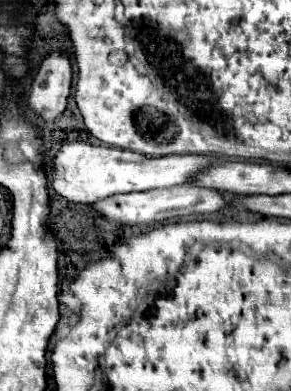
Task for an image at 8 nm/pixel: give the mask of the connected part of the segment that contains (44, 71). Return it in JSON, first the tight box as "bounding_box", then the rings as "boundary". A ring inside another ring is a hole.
{"bounding_box":[28,51,72,123],"boundary":[[[52,51],[38,75],[34,77],[28,93],[28,107],[48,123],[54,123],[66,111],[66,99],[70,95],[72,63],[64,51]]]}

